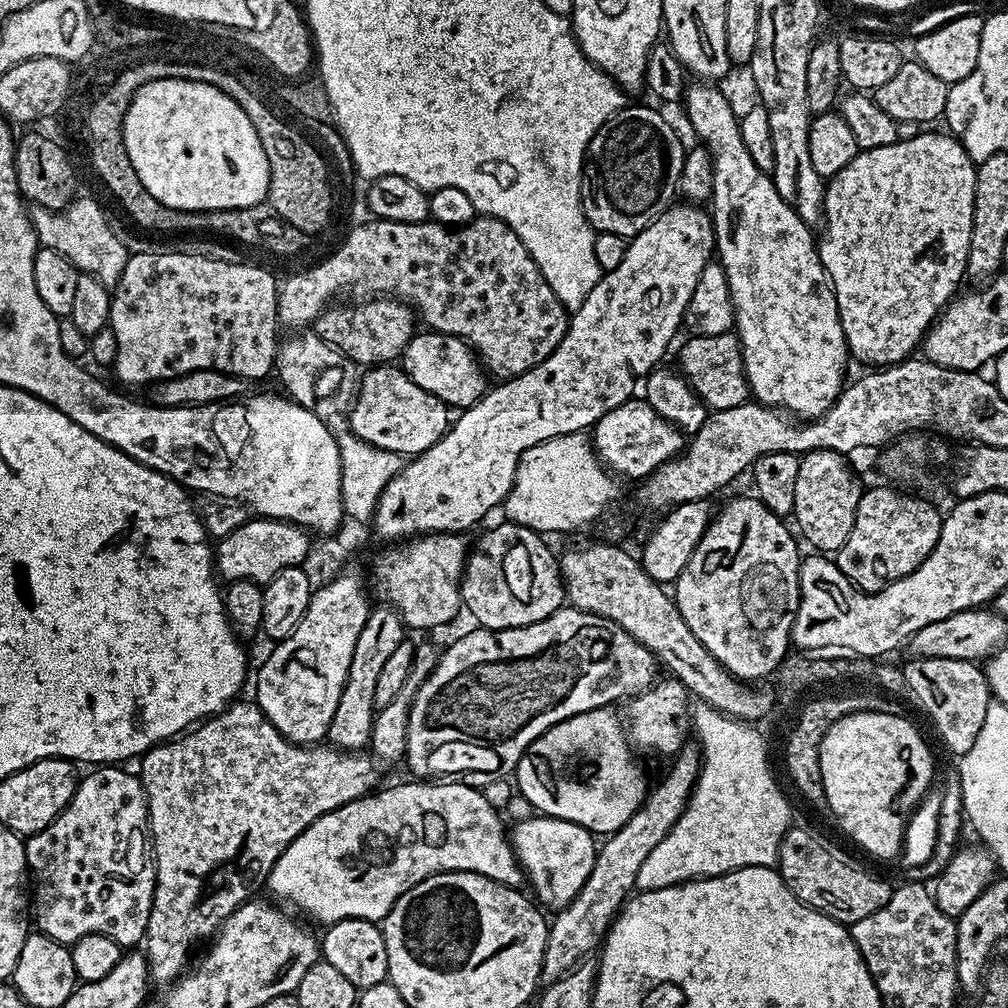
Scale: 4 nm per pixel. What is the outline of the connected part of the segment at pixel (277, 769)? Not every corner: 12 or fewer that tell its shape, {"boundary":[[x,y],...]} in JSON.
{"boundary":[[255,702],[139,757],[153,981],[267,881],[371,755]]}

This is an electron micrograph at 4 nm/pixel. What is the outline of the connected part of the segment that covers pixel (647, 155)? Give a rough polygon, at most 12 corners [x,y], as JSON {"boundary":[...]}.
{"boundary":[[652,108],[588,144],[580,205],[629,238],[677,199],[686,144]]}

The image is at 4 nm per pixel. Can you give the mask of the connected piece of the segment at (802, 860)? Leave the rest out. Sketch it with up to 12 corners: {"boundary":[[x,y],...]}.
{"boundary":[[812,828],[788,829],[778,871],[806,906],[845,926],[893,885]]}

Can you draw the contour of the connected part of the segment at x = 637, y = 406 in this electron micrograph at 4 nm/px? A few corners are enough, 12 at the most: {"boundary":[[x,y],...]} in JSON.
{"boundary":[[642,398],[591,429],[601,464],[635,482],[683,453],[685,433]]}

